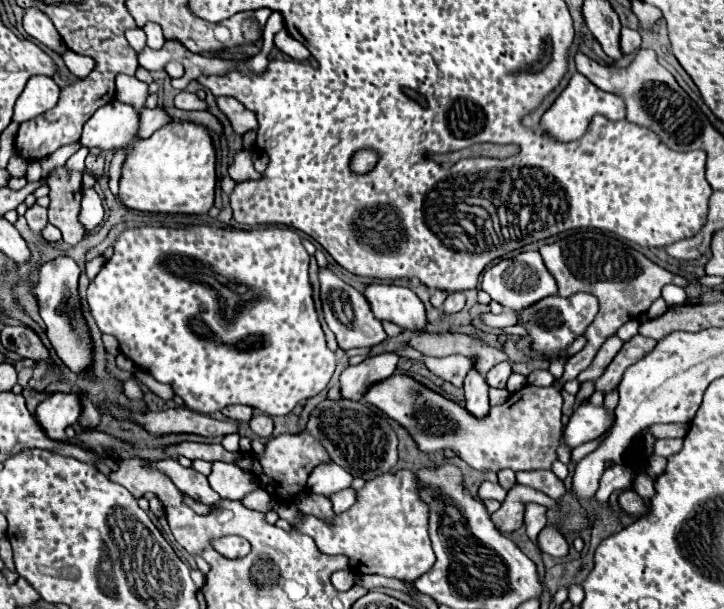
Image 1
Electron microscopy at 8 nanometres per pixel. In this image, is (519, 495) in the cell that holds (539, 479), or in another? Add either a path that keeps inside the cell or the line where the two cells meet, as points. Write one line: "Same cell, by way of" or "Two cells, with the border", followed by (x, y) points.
Two cells, with the border (517, 483), (533, 488), (534, 490), (539, 490), (540, 492), (543, 492), (544, 494), (550, 496), (550, 498), (560, 501)

